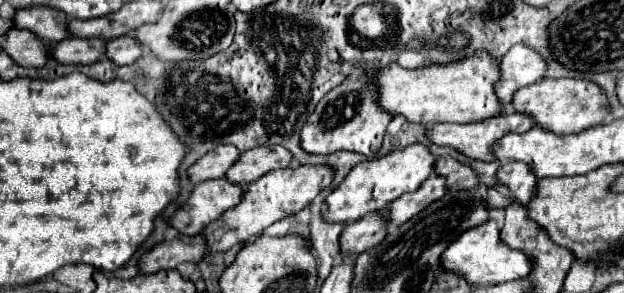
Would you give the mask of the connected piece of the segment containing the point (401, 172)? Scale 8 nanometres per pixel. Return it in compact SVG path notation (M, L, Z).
M409 145L401 151L393 151L385 157L363 161L363 163L355 165L347 173L343 183L339 183L337 189L327 195L323 221L345 225L345 223L365 217L367 213L383 211L399 195L417 191L421 187L421 183L431 175L433 163L435 163L435 157L429 153L429 149L425 145Z

